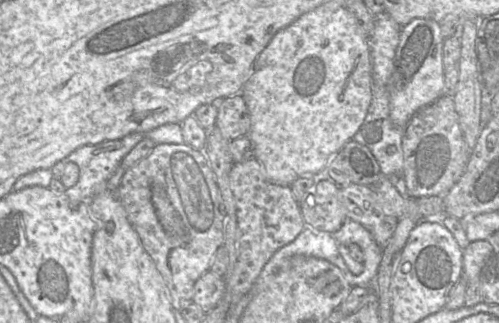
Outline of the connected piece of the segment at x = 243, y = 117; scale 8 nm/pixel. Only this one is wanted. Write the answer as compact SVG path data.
M235 94L217 103L216 126L228 141L248 136L250 114L242 94Z

